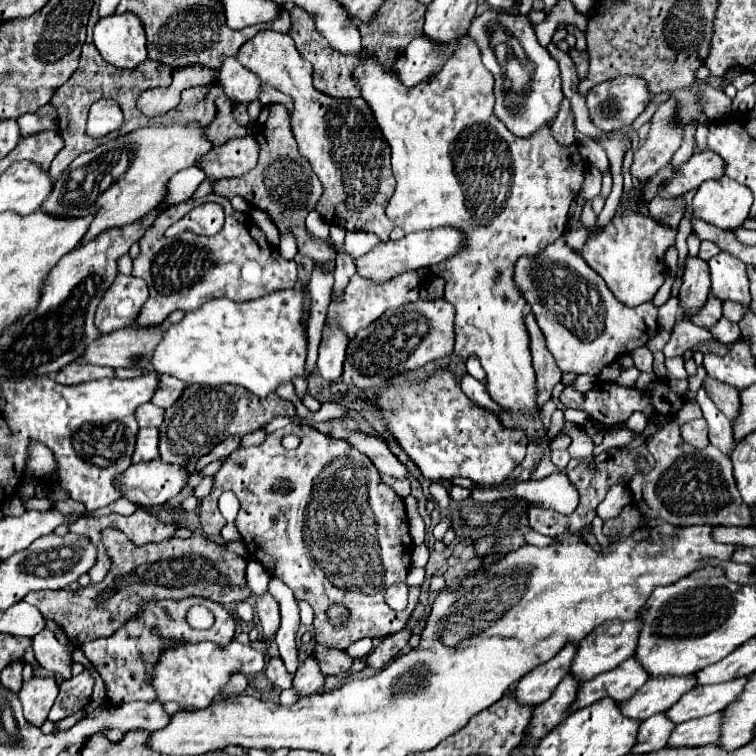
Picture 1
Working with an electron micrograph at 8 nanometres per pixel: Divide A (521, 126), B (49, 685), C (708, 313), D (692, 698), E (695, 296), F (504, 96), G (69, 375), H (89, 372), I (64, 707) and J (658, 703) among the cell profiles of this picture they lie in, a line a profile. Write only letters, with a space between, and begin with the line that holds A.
A F
B
C
D
E
G H
I
J

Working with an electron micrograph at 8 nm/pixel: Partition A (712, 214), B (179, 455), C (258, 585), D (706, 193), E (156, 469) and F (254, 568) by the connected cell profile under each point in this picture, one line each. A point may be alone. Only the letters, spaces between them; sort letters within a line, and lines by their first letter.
A D
B
C F
E

